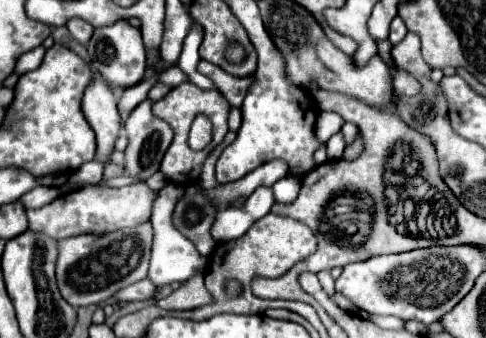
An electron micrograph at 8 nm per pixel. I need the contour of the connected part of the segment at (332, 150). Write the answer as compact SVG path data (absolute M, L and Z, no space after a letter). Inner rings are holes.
M334 134L334 136L326 142L326 154L328 154L328 160L340 160L340 158L342 158L342 152L344 152L344 140L342 140L342 134Z

